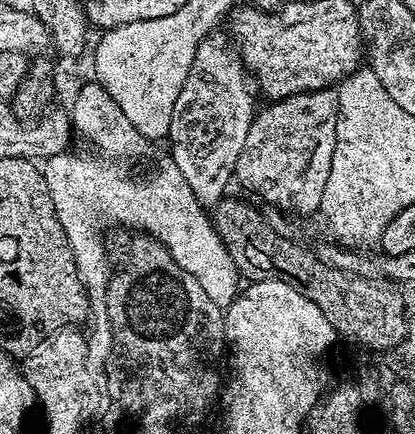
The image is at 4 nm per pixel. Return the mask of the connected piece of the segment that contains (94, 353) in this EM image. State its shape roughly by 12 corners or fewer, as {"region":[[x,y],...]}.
{"region":[[169,157],[152,175],[42,164],[87,290],[87,364],[111,355],[103,230],[157,240],[226,309],[241,276]]}

